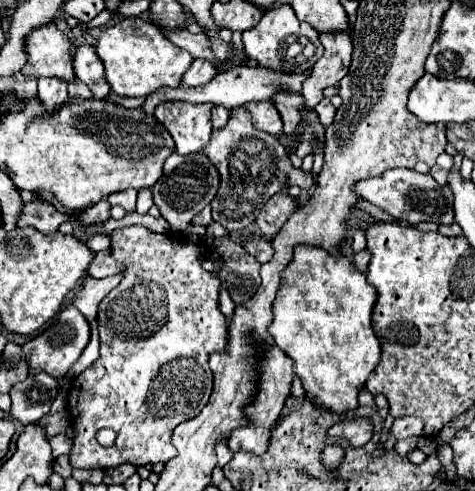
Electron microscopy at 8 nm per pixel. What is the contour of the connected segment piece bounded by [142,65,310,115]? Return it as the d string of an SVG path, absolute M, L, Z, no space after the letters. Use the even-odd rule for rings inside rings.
M242 65L242 67L234 67L230 71L218 73L216 77L212 77L210 83L200 85L200 87L160 87L160 91L152 91L152 95L146 97L142 111L152 115L158 103L164 101L188 101L188 103L212 103L212 105L222 105L226 109L250 103L250 101L268 101L272 99L272 95L276 95L276 91L280 91L280 87L284 87L286 91L296 91L300 93L300 87L304 83L304 79L308 79L308 71L304 73L282 73L282 71L274 71L268 67L258 67L258 65Z

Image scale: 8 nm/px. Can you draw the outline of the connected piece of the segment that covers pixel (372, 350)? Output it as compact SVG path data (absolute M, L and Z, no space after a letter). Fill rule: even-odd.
M296 247L294 261L282 275L282 287L274 301L274 321L270 325L270 335L276 345L294 361L294 373L302 379L308 399L320 411L330 411L344 415L358 409L358 395L372 375L374 367L380 363L380 341L372 331L372 311L376 301L376 289L366 281L346 257L332 257L320 247Z

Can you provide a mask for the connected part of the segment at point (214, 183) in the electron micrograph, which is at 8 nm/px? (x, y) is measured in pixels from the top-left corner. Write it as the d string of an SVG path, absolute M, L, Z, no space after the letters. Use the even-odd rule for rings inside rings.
M204 151L186 157L172 153L164 163L164 175L152 187L152 195L154 205L160 207L160 213L168 221L170 229L184 231L190 225L192 217L198 215L206 205L210 205L210 201L216 197L218 187L220 187L220 173L216 171L216 167L212 167Z

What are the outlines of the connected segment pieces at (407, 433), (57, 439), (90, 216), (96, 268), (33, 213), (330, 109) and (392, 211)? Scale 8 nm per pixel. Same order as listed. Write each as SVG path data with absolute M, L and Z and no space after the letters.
M404 417L404 419L394 419L390 433L394 435L396 441L406 439L406 437L420 437L422 435L422 421L418 417Z
M63 434L56 435L51 438L50 444L52 447L52 454L54 455L54 458L65 454L70 454L70 451L73 447L73 443L69 442L67 436Z
M102 199L100 203L96 203L96 205L88 207L88 211L84 211L84 213L80 215L80 221L82 221L84 225L96 225L96 223L106 221L108 217L110 217L110 203L108 203L106 199Z
M98 251L94 255L94 261L90 263L88 267L88 275L100 279L100 277L108 277L108 275L116 275L116 273L122 273L124 271L124 265L118 263L110 251Z
M32 201L32 203L24 203L24 211L18 219L20 227L32 225L42 233L52 233L58 229L60 223L70 221L72 217L56 211L52 207L52 203L44 203L44 201Z
M322 99L322 101L316 105L316 109L314 109L314 111L320 115L320 123L322 123L324 127L328 127L328 125L332 123L334 113L336 113L334 105L330 103L330 99Z
M390 169L378 177L370 177L358 181L356 193L370 201L372 205L386 211L396 221L406 221L408 225L416 225L420 221L434 221L434 223L454 223L454 203L450 187L440 187L430 173L422 175L414 169Z

